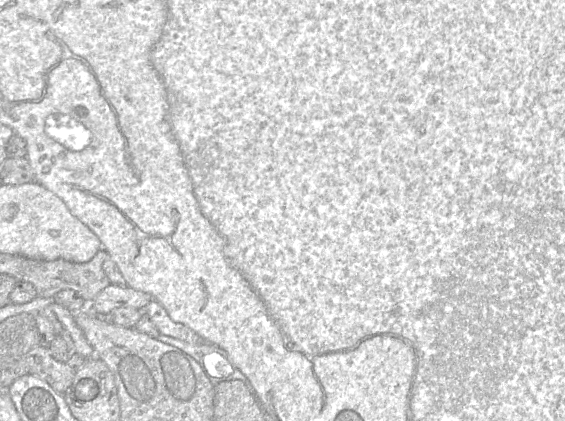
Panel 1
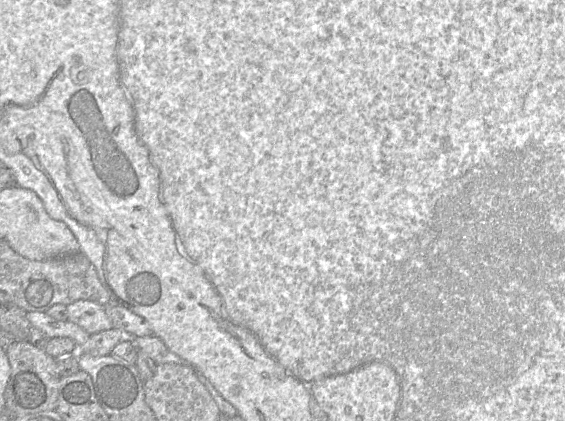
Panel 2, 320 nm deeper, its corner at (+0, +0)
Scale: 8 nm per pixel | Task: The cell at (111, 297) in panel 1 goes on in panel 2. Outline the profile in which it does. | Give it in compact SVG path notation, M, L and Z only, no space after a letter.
M77 300L67 305L68 320L92 335L113 328L106 306L90 300Z

